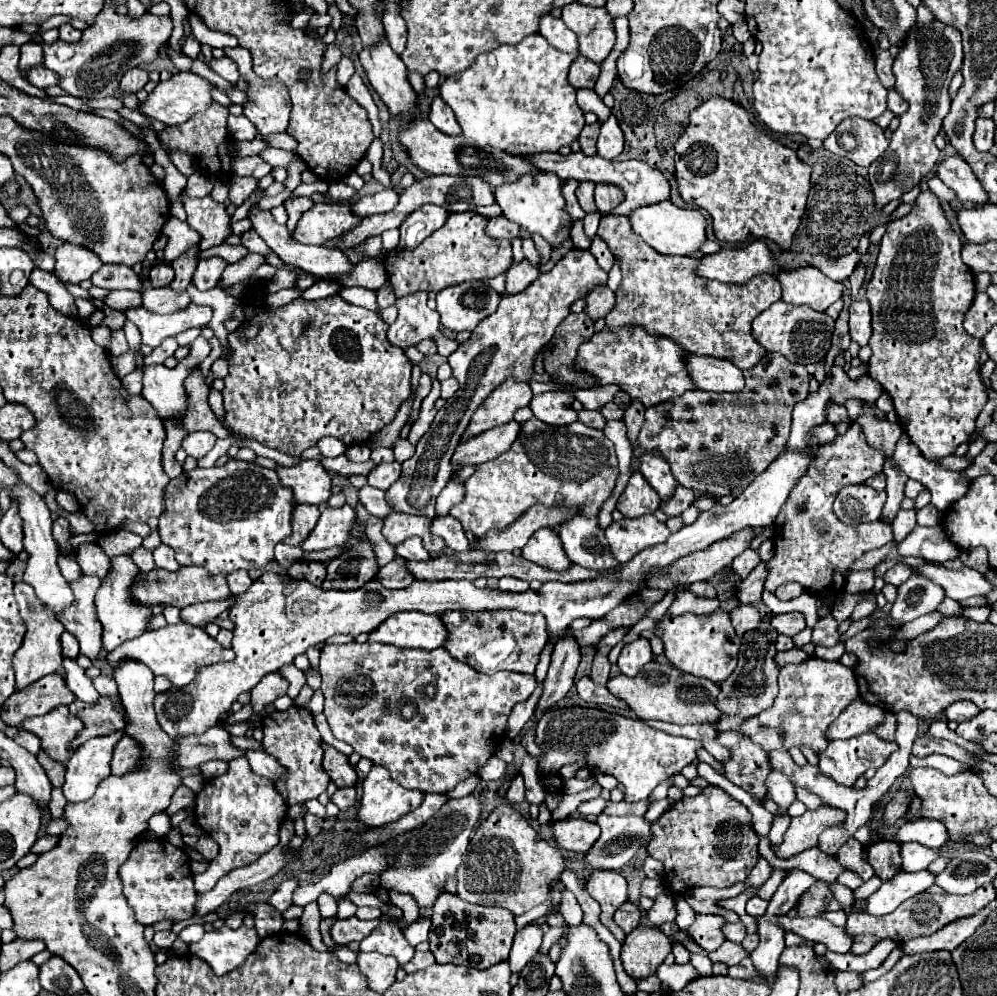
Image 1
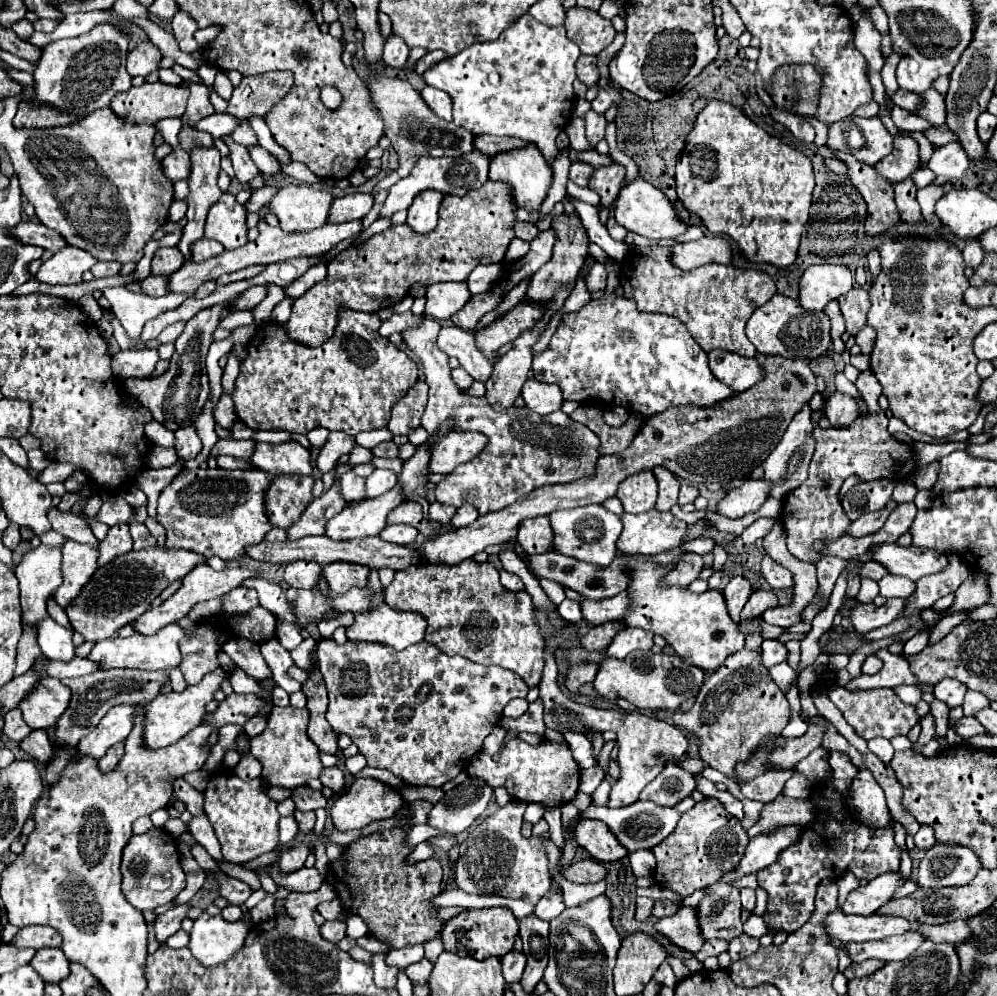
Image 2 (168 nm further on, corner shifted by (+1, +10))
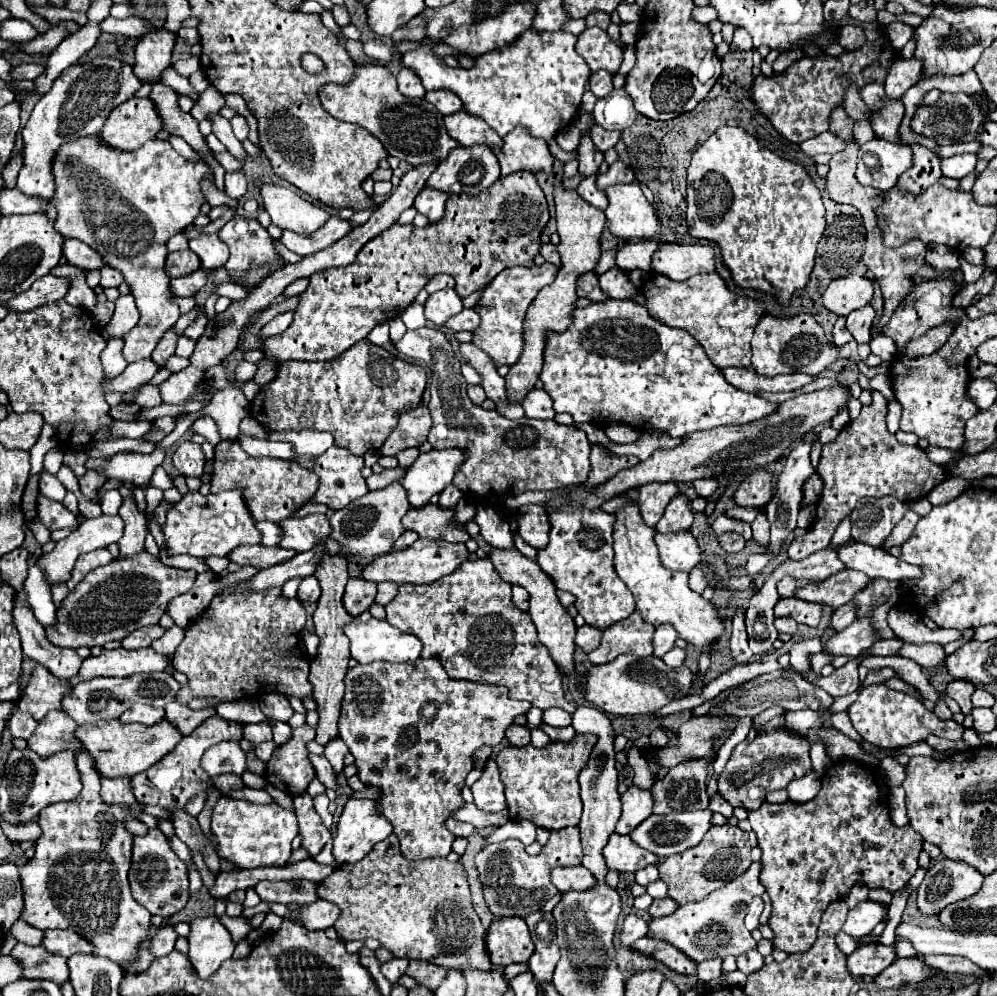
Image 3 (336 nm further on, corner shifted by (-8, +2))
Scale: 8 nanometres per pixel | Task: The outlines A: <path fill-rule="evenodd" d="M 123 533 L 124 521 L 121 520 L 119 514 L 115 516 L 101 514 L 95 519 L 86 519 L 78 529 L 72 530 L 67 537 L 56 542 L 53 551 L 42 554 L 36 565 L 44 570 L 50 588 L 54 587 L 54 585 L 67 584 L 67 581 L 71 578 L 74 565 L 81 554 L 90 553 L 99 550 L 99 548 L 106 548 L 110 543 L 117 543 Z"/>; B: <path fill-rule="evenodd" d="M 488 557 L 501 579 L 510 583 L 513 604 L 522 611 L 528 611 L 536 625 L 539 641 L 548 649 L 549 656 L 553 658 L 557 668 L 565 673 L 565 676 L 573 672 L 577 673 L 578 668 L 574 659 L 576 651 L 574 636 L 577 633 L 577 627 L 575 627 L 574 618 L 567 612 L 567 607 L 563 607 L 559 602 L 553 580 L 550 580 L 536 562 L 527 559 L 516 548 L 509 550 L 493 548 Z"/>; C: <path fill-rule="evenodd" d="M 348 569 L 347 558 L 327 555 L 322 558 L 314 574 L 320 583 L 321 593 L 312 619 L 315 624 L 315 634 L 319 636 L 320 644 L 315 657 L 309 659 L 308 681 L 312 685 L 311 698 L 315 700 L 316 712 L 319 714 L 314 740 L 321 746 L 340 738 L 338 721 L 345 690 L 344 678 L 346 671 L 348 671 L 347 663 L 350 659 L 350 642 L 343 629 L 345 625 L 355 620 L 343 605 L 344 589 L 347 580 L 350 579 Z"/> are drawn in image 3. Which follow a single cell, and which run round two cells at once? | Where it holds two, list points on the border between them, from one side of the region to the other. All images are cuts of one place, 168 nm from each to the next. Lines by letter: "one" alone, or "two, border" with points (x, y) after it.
A: one
B: two, border (511, 585), (513, 583), (518, 584), (528, 593), (528, 610)
C: one

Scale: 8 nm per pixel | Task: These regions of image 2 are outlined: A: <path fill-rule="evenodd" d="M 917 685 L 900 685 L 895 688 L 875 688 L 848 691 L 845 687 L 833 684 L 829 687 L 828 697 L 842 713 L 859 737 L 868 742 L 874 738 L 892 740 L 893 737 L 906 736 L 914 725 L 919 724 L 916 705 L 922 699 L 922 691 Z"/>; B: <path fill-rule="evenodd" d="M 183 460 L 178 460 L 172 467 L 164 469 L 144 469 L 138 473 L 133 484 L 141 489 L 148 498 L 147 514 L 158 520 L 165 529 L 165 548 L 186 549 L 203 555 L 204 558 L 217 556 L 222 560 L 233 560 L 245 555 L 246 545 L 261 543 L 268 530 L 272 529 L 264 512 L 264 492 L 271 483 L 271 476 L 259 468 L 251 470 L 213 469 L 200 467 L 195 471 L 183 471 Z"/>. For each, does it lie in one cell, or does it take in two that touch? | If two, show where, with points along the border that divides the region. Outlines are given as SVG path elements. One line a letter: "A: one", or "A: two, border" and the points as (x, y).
A: two, border (894, 688), (893, 691), (904, 702), (910, 702), (915, 705)
B: two, border (183, 471), (159, 493), (155, 517)

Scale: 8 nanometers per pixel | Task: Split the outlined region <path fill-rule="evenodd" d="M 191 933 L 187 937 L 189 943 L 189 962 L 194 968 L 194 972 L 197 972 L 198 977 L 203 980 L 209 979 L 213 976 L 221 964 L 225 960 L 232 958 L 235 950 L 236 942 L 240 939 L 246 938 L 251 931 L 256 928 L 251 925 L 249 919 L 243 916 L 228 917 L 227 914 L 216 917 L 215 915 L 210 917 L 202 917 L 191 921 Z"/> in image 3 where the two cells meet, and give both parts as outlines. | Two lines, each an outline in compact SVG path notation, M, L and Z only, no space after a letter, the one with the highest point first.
M227 914L221 915L218 917L221 920L221 923L225 925L225 928L228 929L229 933L233 936L235 942L240 941L240 939L246 938L251 931L254 931L256 928L251 925L249 919L246 919L243 916L239 917L228 917Z
M202 917L191 921L189 962L203 980L213 976L225 960L232 958L236 942L218 917Z

